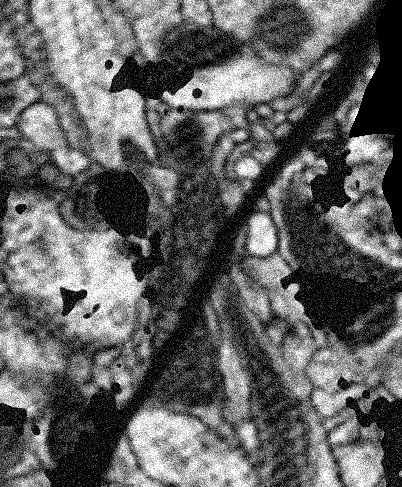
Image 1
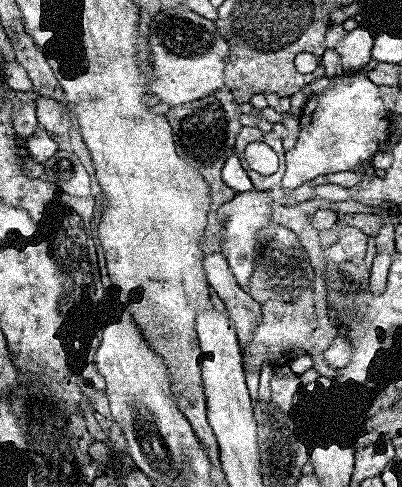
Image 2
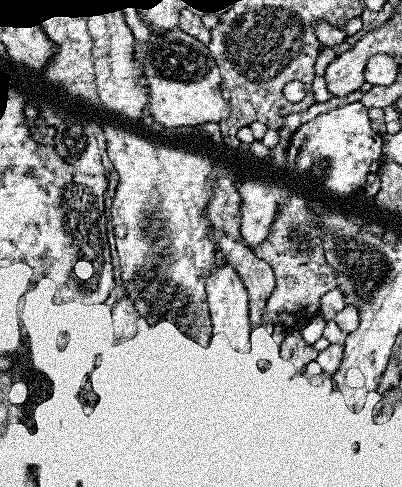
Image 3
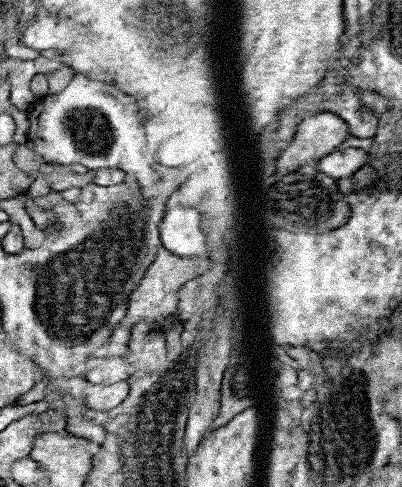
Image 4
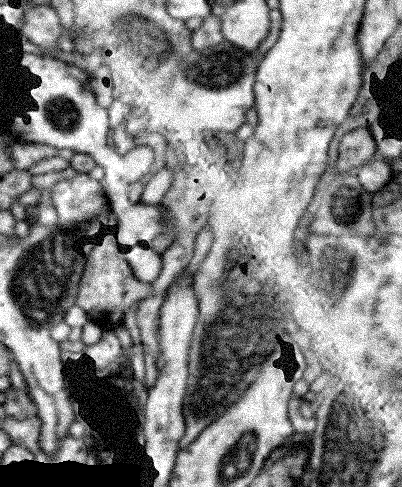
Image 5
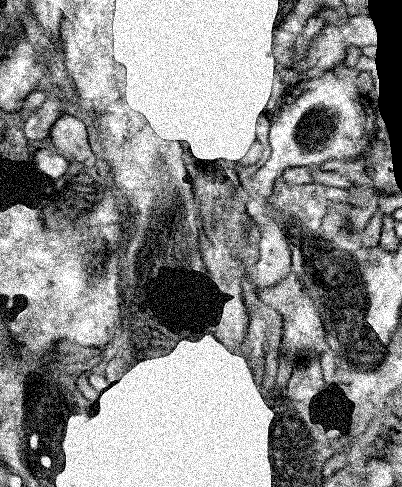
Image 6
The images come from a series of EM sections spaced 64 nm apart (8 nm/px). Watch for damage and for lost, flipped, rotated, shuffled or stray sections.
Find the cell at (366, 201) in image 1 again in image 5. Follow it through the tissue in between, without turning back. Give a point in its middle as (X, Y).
(47, 216)

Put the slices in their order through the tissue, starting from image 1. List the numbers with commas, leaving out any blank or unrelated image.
1, 4, 6, 5, 3, 2

